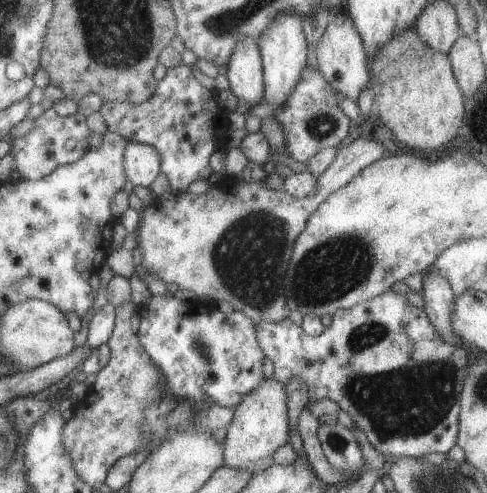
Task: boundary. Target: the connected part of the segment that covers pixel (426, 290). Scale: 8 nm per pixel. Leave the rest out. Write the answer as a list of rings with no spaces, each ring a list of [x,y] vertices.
[[[428,269],[424,272],[422,291],[424,308],[430,322],[437,328],[437,332],[445,336],[448,342],[462,344],[457,332],[452,330],[453,306],[456,305],[456,294],[442,273]]]

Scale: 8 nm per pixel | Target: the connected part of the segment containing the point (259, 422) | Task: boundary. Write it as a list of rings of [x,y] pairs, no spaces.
[[[264,379],[235,406],[225,437],[225,465],[233,469],[262,472],[274,464],[273,456],[289,440],[286,385],[278,379]]]

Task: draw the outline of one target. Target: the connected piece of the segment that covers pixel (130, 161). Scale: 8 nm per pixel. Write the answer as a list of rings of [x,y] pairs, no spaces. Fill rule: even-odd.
[[[128,141],[125,148],[125,174],[133,186],[150,187],[161,173],[162,157],[155,146]]]

